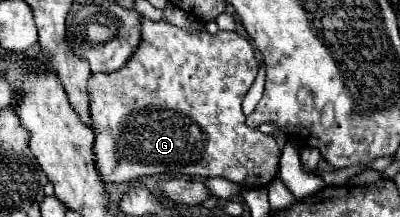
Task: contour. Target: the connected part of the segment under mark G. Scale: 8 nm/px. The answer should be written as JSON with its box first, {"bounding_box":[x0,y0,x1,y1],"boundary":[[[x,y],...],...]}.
{"bounding_box":[88,16,280,190],"boundary":[[[142,16],[142,42],[136,48],[136,52],[132,54],[132,58],[128,58],[128,62],[116,70],[116,72],[108,72],[108,74],[92,74],[88,84],[90,84],[90,114],[92,114],[92,122],[96,128],[96,142],[94,142],[94,154],[96,154],[96,168],[102,176],[102,180],[106,184],[120,184],[126,180],[136,180],[140,176],[150,176],[150,174],[186,174],[186,176],[204,176],[204,178],[226,178],[234,184],[238,184],[242,190],[248,188],[264,188],[268,186],[276,176],[278,176],[278,162],[280,162],[280,148],[276,144],[276,140],[272,136],[262,134],[256,128],[250,128],[246,124],[246,116],[242,112],[242,98],[246,96],[246,92],[250,90],[250,86],[256,80],[258,74],[258,60],[254,56],[254,50],[250,46],[250,42],[242,36],[238,36],[236,32],[218,32],[218,34],[208,34],[206,30],[202,32],[188,32],[182,30],[174,24],[168,24],[166,20],[148,20]]]}

